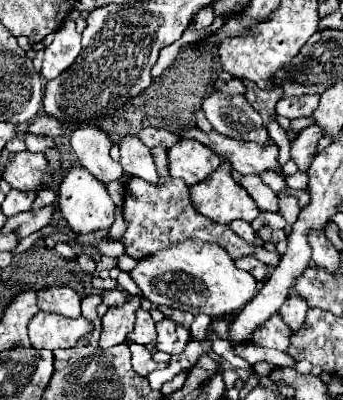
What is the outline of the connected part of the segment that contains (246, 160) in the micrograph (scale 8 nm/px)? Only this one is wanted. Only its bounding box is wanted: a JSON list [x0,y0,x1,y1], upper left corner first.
[183,128,283,176]

